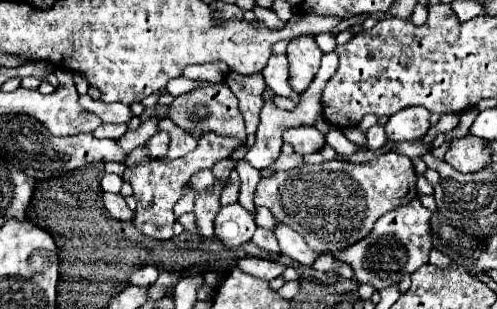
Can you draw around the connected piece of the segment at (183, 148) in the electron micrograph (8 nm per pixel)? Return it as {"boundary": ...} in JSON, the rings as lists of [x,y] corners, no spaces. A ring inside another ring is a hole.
{"boundary":[[[165,117],[165,119],[159,119],[159,129],[171,133],[169,153],[160,159],[162,161],[183,157],[183,155],[191,153],[191,151],[197,147],[197,141],[195,141],[191,135],[187,135],[187,131],[181,131],[177,125],[173,125],[173,121],[169,121],[167,117]]]}

